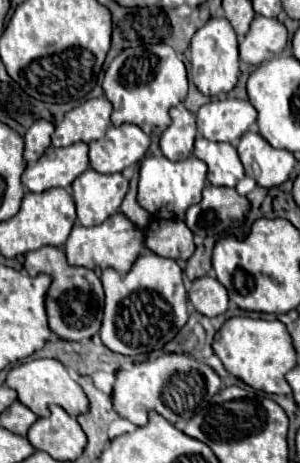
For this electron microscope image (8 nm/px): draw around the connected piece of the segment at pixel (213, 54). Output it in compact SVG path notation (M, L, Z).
M212 17L206 25L202 25L192 41L190 41L190 63L192 63L192 75L194 75L194 85L198 87L200 93L208 97L218 97L222 93L228 93L240 75L240 61L238 61L238 41L236 33L230 25L228 19L224 17Z

